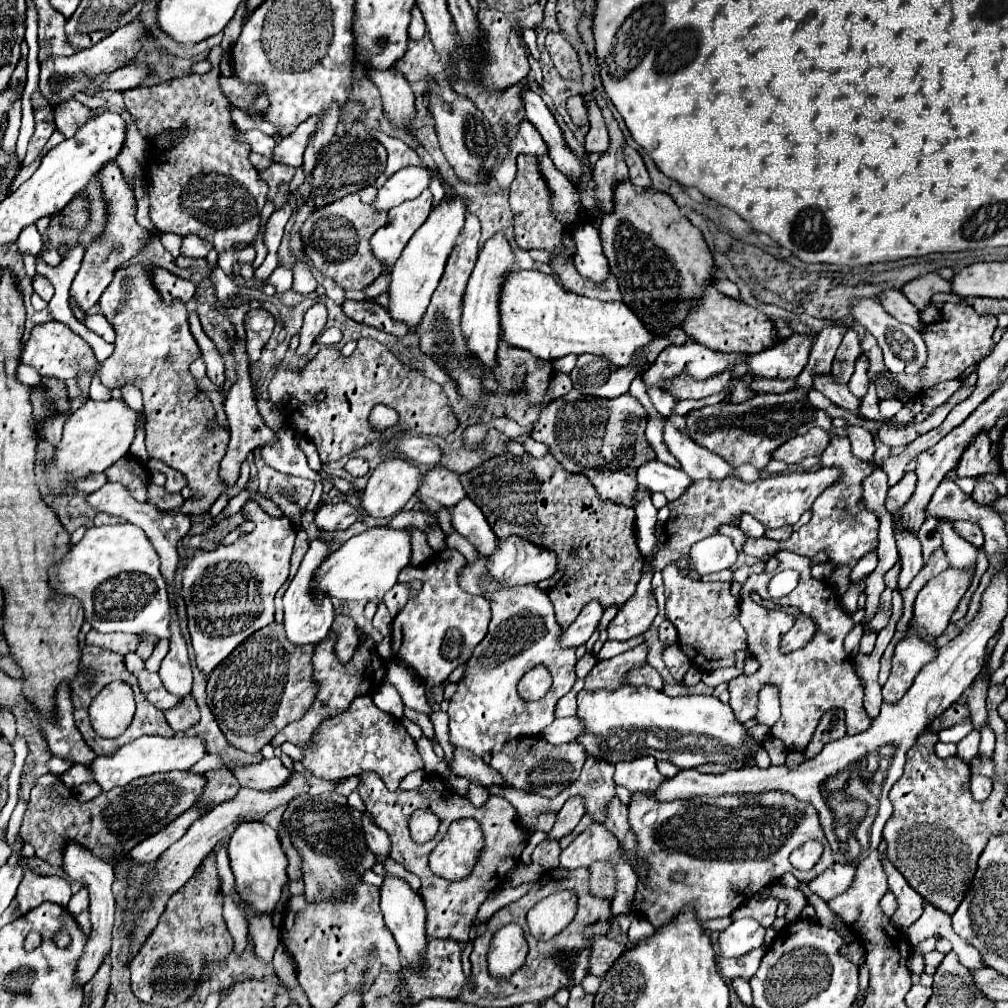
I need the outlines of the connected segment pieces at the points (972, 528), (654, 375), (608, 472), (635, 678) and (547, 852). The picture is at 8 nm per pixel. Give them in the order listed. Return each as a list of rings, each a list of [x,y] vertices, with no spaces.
[[[955,521],[953,525],[955,525],[955,531],[963,539],[967,539],[969,543],[973,543],[975,547],[983,547],[983,531],[979,529],[977,523],[973,523],[973,521]]]
[[[687,339],[683,345],[671,345],[663,353],[659,353],[657,361],[647,371],[643,371],[643,381],[645,381],[647,387],[665,389],[667,381],[675,379],[681,373],[687,373],[695,381],[705,381],[705,379],[711,379],[711,377],[715,377],[715,375],[731,369],[737,363],[743,363],[743,355],[739,355],[739,353],[719,353],[719,351],[711,351],[705,345],[699,345],[697,341]]]
[[[573,389],[541,407],[541,417],[531,437],[545,443],[549,453],[569,473],[585,475],[603,501],[633,507],[633,495],[639,489],[635,473],[639,465],[655,459],[655,451],[641,435],[643,429],[637,431],[637,439],[633,441],[633,419],[641,415],[645,415],[645,409],[609,409],[605,399],[583,395]]]
[[[643,665],[643,667],[637,667],[637,669],[631,669],[627,675],[625,675],[625,681],[631,683],[631,685],[649,685],[649,687],[655,687],[655,689],[663,689],[663,681],[659,677],[659,673],[651,667],[651,665]]]
[[[541,841],[533,851],[533,861],[541,867],[555,869],[559,865],[559,843],[557,841]]]

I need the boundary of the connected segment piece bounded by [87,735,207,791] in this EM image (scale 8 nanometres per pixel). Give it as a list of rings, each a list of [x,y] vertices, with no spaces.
[[[139,737],[123,747],[119,747],[113,755],[99,755],[87,767],[93,775],[93,781],[101,785],[103,791],[111,791],[113,787],[123,787],[139,777],[149,777],[153,773],[167,771],[185,771],[191,769],[201,757],[205,757],[205,745],[199,737]]]

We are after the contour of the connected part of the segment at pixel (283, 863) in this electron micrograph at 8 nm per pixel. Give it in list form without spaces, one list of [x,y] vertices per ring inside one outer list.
[[[241,823],[229,839],[229,859],[239,899],[257,913],[277,913],[281,891],[287,885],[287,855],[283,853],[277,831],[265,823]]]

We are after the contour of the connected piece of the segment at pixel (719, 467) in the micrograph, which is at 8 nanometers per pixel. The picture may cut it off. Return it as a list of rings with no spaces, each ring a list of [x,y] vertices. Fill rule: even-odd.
[[[671,421],[665,423],[665,445],[669,447],[671,455],[681,463],[681,469],[691,479],[727,479],[735,477],[735,469],[723,461],[723,457],[699,447],[693,439],[685,433],[677,431]]]

